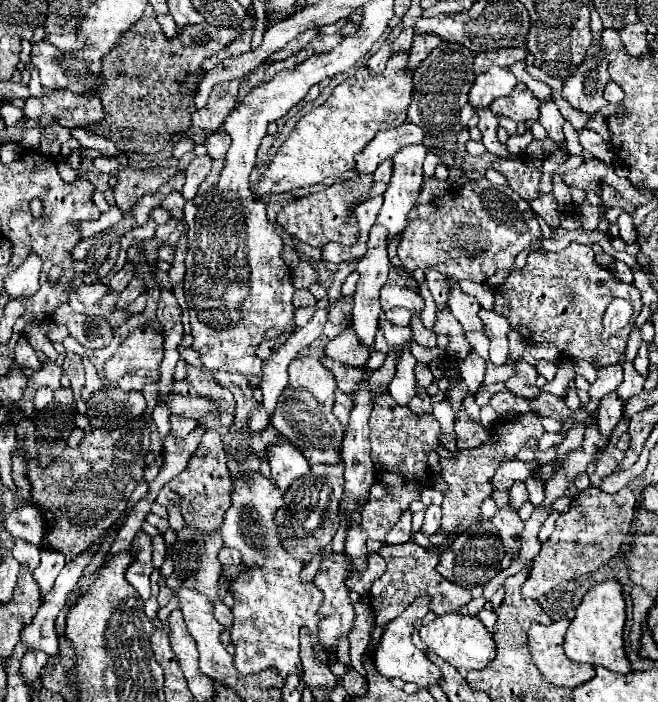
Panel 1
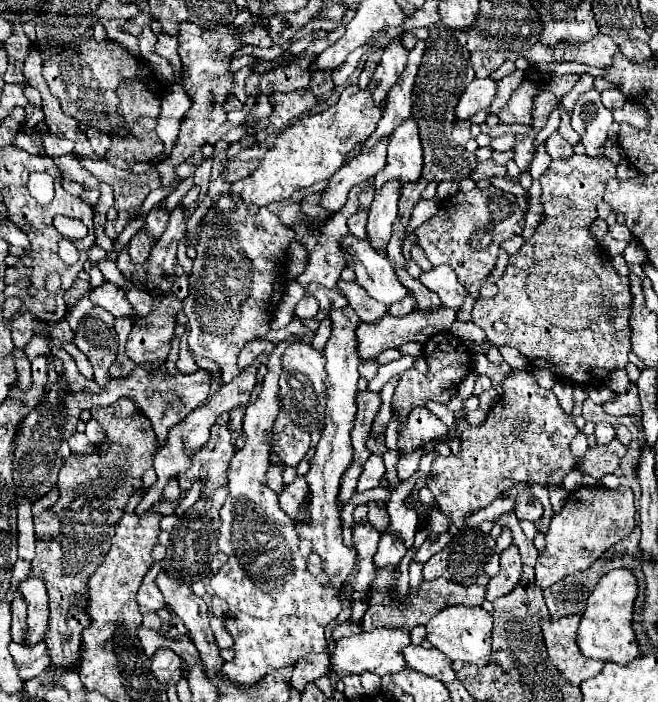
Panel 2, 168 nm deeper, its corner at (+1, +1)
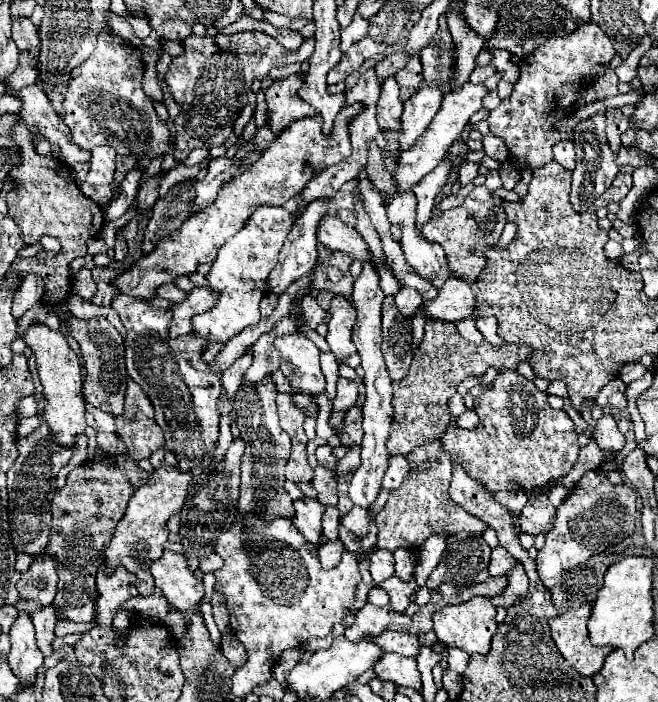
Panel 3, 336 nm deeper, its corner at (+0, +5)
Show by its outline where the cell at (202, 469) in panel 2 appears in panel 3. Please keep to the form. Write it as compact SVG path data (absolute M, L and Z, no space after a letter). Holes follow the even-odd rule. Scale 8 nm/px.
M118 294L112 300L112 308L120 314L126 328L126 370L128 376L142 386L154 406L154 420L162 428L166 448L178 458L178 466L188 472L192 450L208 450L218 440L218 398L222 394L220 374L210 372L210 364L202 360L208 340L198 334L184 334L178 338L168 336L168 322L172 320L170 310L154 308L140 298ZM174 410L180 412L180 426L174 434Z

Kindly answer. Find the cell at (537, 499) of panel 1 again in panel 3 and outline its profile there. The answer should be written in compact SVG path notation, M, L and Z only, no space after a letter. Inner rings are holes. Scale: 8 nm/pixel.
M540 494L532 500L532 504L526 510L522 510L520 526L522 532L538 536L538 534L548 534L554 526L554 520L556 520L556 508L544 494Z

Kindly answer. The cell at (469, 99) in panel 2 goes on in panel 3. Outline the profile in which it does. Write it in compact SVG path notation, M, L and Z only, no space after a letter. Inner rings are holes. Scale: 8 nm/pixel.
M466 82L460 92L450 92L444 96L444 102L442 102L436 118L428 126L428 130L416 140L416 144L410 150L400 152L400 162L394 172L394 178L396 178L396 182L400 182L400 186L404 186L404 190L412 190L412 186L416 186L428 172L432 172L438 166L438 162L442 162L446 158L450 146L460 138L464 126L470 122L470 116L482 108L482 98L486 96L486 92L488 90L484 84Z

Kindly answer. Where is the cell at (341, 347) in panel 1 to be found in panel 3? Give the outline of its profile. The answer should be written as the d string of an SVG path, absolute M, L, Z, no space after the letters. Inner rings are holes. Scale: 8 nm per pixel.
M452 274L450 280L446 280L440 288L438 298L426 302L424 308L430 318L456 322L472 314L472 310L476 308L476 296L462 278Z

